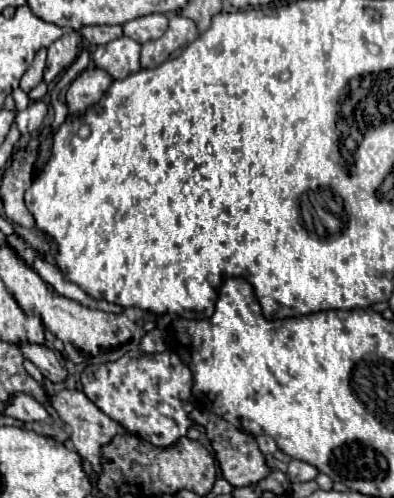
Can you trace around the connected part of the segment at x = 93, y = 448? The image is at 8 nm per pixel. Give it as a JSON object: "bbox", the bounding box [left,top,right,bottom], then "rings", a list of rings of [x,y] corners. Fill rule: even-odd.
{"bbox":[52,390,126,472],"rings":[[[62,390],[58,396],[52,398],[52,406],[60,414],[60,418],[72,426],[72,444],[76,452],[92,466],[92,470],[100,472],[100,448],[108,444],[116,434],[126,432],[124,426],[120,426],[116,420],[108,418],[92,400],[88,402],[88,396],[82,390]]]}

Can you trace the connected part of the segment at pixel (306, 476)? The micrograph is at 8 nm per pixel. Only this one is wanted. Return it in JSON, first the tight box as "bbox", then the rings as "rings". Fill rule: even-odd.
{"bbox":[286,460,318,482],"rings":[[[290,460],[286,474],[288,474],[290,482],[308,482],[308,480],[316,478],[318,470],[314,466],[302,462],[302,460]]]}

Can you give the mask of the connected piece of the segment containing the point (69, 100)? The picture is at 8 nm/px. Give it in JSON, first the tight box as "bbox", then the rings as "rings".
{"bbox":[66,68,112,116],"rings":[[[86,68],[82,74],[76,76],[76,80],[70,84],[66,92],[66,106],[70,116],[80,116],[92,102],[98,102],[102,94],[112,84],[112,78],[98,68]]]}

